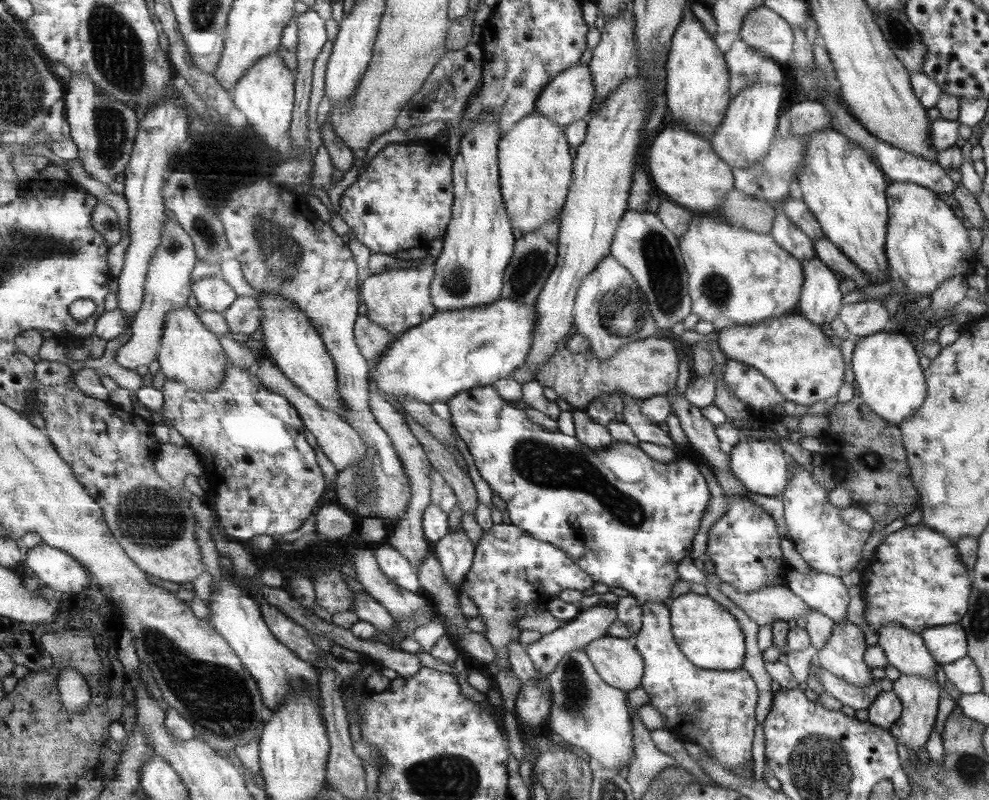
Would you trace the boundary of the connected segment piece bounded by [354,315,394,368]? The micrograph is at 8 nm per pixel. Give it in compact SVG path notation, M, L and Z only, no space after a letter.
M359 315L354 333L357 344L360 345L365 358L371 362L373 368L379 357L388 350L390 344L394 341L388 330L379 326L379 324L375 324L365 315Z

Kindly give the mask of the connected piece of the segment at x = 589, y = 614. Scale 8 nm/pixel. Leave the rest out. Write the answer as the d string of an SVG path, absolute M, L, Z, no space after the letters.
M593 605L592 607L581 609L574 619L571 619L552 632L541 635L537 641L523 645L523 648L535 670L547 676L556 667L556 664L560 662L561 656L578 648L583 648L588 642L607 634L608 628L616 619L616 609Z

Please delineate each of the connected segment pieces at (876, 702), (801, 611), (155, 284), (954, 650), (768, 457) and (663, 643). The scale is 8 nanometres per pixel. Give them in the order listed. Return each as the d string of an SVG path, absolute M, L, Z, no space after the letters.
M879 689L876 697L870 701L866 709L868 722L888 731L891 724L899 718L902 704L899 697L892 690L882 691Z
M721 583L718 590L759 626L770 626L776 620L786 623L799 616L803 618L812 610L785 586L764 587L741 595L729 585Z
M169 221L162 234L161 246L153 255L148 272L144 306L132 322L132 332L127 344L119 348L115 360L123 368L137 372L140 366L151 366L160 358L160 348L164 342L166 318L174 308L187 306L191 298L193 268L197 258L196 244L192 236L176 221Z
M959 623L925 628L920 637L939 665L955 662L968 654L967 632Z
M747 438L727 454L729 467L747 492L766 497L782 496L785 487L785 460L781 448L771 442Z
M659 603L641 604L640 629L631 639L636 651L644 661L644 672L640 678L643 688L651 704L661 715L666 729L677 740L695 743L718 764L736 768L746 766L751 762L751 742L753 742L753 728L755 728L758 690L753 676L744 669L732 671L700 669L680 651L678 644L672 637L671 613L668 607Z

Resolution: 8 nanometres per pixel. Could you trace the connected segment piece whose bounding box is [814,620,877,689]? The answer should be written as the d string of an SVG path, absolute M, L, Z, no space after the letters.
M840 620L833 625L832 636L826 645L816 652L814 661L833 676L857 688L871 689L877 683L865 664L866 647L861 630L847 620Z

